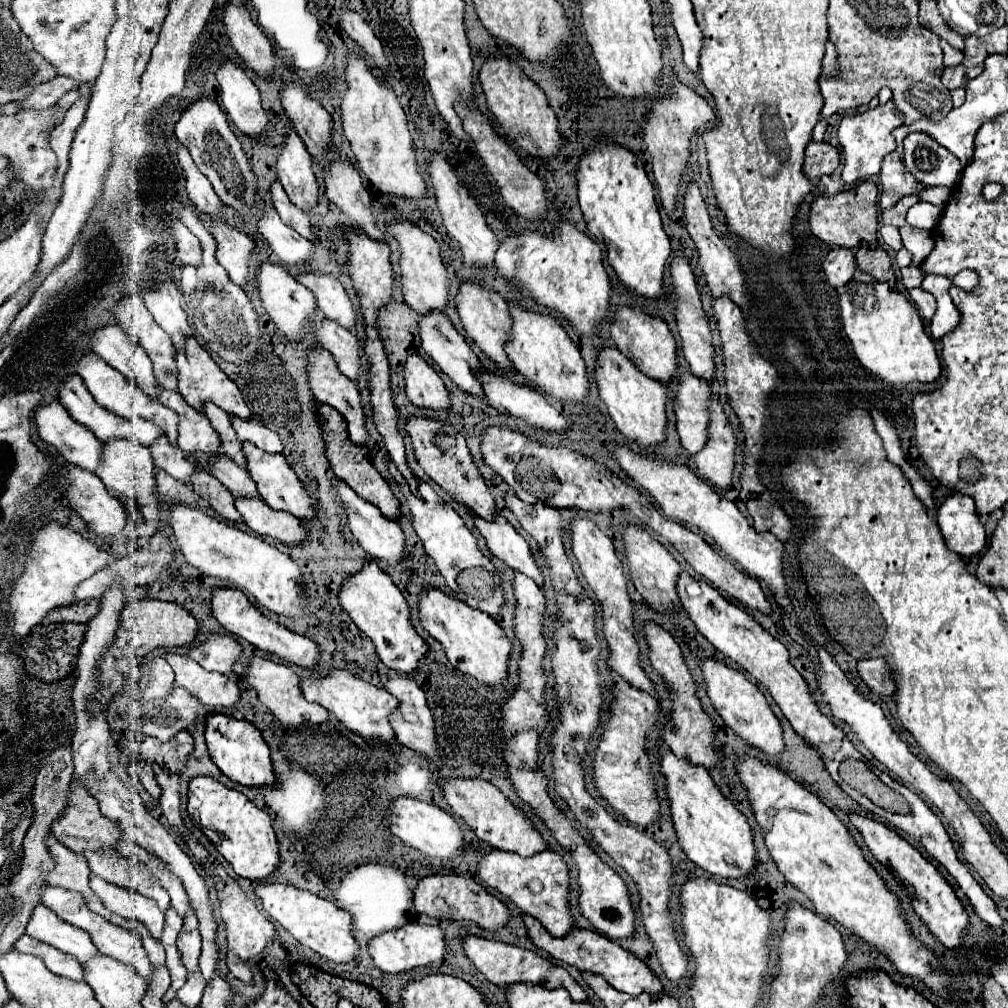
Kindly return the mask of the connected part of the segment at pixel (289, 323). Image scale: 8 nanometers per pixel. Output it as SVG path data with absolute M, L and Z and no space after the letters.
M262 262L258 266L256 286L260 292L260 302L264 310L270 314L270 318L274 320L274 324L278 326L278 330L282 330L282 334L286 334L290 340L298 340L302 336L304 322L310 320L310 314L314 314L316 308L316 300L310 294L310 290L300 282L296 282L296 278L290 272L286 272L286 268L270 262Z

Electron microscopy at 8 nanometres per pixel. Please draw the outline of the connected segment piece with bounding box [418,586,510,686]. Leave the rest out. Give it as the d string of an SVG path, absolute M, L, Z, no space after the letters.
M424 588L422 598L418 602L420 610L420 624L422 628L436 638L448 656L448 660L462 670L464 674L474 676L484 684L498 684L508 676L508 656L510 656L510 640L506 638L504 630L496 624L492 616L486 612L470 608L466 602L456 600L438 588Z

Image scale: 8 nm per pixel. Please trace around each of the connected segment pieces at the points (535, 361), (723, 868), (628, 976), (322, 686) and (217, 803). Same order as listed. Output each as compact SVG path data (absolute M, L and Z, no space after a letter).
M508 302L508 312L512 318L512 334L504 350L512 360L512 364L516 366L516 370L530 382L530 386L534 386L540 392L546 392L562 400L582 402L584 396L588 394L586 366L576 344L562 328L560 320L552 314L526 310L514 302Z
M658 742L658 756L660 772L666 780L666 796L670 802L676 838L688 860L714 876L748 876L756 866L756 846L746 816L720 794L704 766L694 766L682 758L676 758L664 742Z
M524 914L524 916L522 916L522 922L524 922L526 930L528 930L530 940L532 940L538 948L546 950L552 958L556 958L556 960L560 960L560 962L564 962L564 964L576 966L580 972L584 972L584 970L598 972L598 974L602 974L602 976L608 980L610 986L614 986L614 988L620 990L620 992L632 994L632 996L636 996L636 994L640 994L640 992L650 992L652 996L658 994L658 998L660 998L660 996L664 994L664 988L662 988L660 980L652 974L652 970L650 970L642 960L638 960L634 954L626 952L626 950L620 948L616 942L612 942L610 938L600 936L598 932L592 932L592 930L584 930L584 928L574 928L574 930L570 930L566 936L554 938L554 936L550 936L550 934L546 932L546 928L544 928L540 922L536 922L532 916L526 916L526 914Z
M340 668L328 670L328 674L324 678L312 678L312 680L304 678L304 680L300 680L300 688L302 688L306 700L318 702L320 706L324 706L348 730L360 734L362 738L366 738L366 740L382 738L386 744L390 744L394 740L394 730L388 722L388 716L398 706L398 700L384 688L372 686L372 684L356 678L350 670L340 670Z
M196 776L188 784L188 814L192 814L202 832L230 862L232 870L238 876L248 880L264 880L278 868L278 842L270 824L270 816L264 810L256 808L244 794L226 788L214 778Z

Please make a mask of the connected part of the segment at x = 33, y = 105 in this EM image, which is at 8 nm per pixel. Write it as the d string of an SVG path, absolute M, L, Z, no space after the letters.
M56 76L48 82L42 82L22 100L22 110L46 110L54 106L66 92L78 88L78 82L66 76Z

